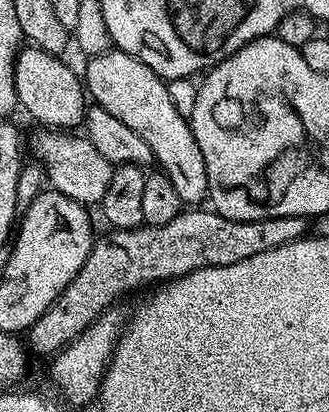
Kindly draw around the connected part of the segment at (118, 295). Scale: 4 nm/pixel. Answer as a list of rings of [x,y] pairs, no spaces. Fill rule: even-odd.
[[[181,210],[173,220],[166,222],[166,226],[117,228],[108,230],[101,240],[99,237],[70,286],[62,290],[46,314],[42,314],[42,318],[38,318],[38,322],[28,329],[27,347],[40,356],[51,357],[65,344],[82,335],[97,316],[109,311],[115,300],[122,299],[135,288],[154,284],[158,280],[171,282],[194,270],[230,266],[234,262],[254,258],[254,254],[262,254],[301,239],[310,228],[309,221],[302,216],[231,220],[211,210],[196,211],[200,210]]]

